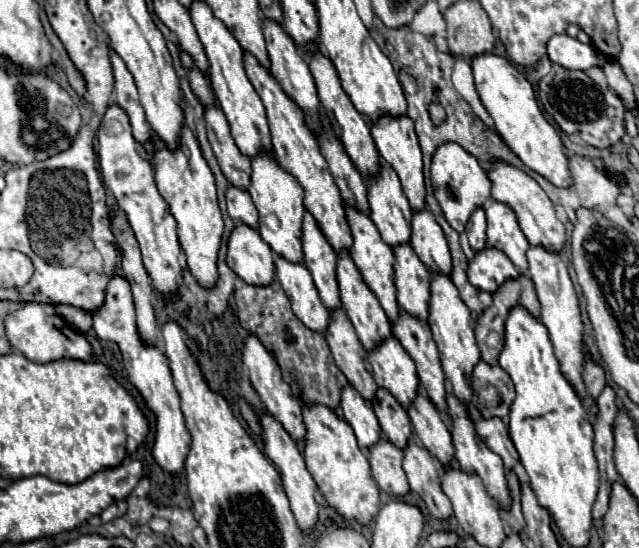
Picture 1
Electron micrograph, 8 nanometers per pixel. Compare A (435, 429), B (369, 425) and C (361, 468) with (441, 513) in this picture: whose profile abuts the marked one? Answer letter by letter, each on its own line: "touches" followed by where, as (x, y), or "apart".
A: touches (427, 451)
B: apart
C: apart

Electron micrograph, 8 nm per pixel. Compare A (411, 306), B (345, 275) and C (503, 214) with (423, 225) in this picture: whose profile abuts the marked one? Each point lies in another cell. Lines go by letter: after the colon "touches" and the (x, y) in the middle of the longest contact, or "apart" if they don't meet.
A: touches (419, 259)
B: apart
C: apart

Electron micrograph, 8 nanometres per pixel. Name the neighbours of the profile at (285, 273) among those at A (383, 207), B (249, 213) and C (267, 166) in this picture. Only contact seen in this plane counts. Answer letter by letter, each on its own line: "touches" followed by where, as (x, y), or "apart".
A: apart
B: apart
C: touches (289, 260)

